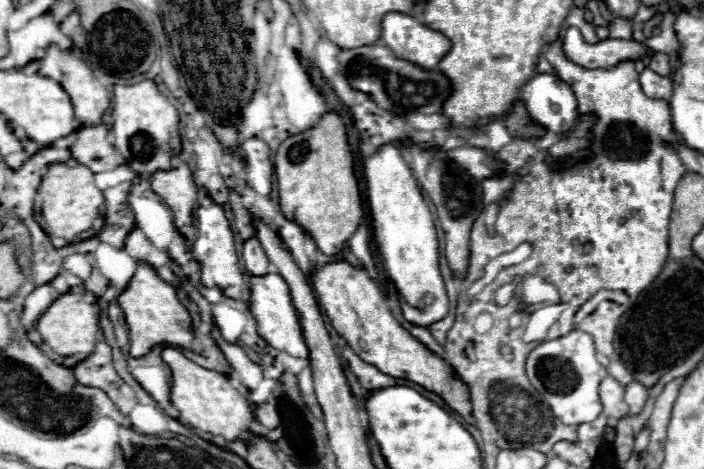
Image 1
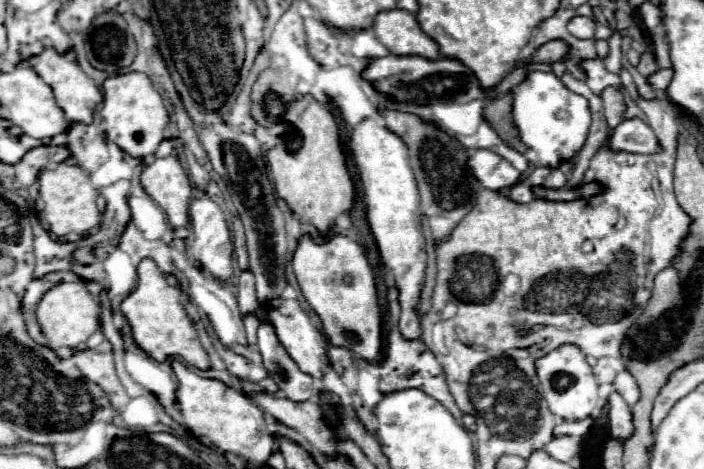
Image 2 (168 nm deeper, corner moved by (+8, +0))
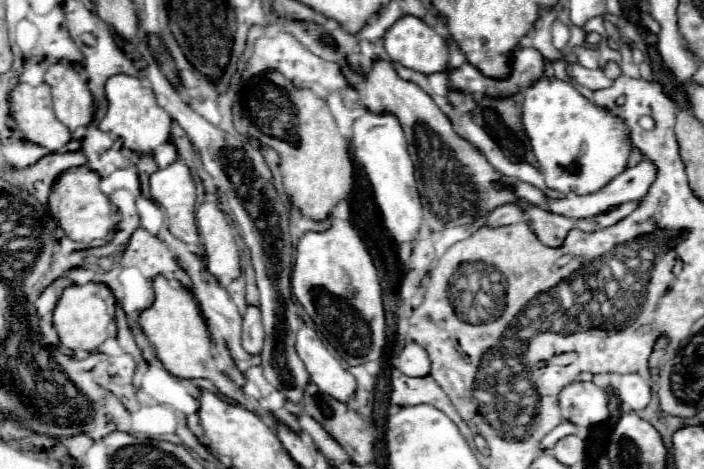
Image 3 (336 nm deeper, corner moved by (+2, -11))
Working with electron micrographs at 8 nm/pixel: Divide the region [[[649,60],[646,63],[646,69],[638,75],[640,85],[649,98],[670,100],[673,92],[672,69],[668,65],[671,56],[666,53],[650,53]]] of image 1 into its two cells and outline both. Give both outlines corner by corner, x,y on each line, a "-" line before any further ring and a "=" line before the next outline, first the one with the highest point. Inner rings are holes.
650,53
649,58
652,57
652,61
649,60
646,63
646,66
649,69
652,69
654,73
658,73
658,75
663,76
672,76
673,65
670,67
668,65
668,60
671,60
671,56
666,53
=
646,66
646,69
638,75
640,85
649,98
670,100
673,92
672,76
663,76
654,73

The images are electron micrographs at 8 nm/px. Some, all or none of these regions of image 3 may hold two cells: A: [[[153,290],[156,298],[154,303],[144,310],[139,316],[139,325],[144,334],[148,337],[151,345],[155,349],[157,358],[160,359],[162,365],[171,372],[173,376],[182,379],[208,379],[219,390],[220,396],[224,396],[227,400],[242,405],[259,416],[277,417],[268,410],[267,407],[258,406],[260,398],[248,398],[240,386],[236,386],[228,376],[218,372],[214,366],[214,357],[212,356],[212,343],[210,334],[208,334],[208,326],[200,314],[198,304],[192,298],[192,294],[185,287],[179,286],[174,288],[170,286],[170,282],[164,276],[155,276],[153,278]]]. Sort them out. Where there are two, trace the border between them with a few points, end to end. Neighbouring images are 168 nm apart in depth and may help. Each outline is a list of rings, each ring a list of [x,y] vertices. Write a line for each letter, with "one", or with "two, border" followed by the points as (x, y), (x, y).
A: one

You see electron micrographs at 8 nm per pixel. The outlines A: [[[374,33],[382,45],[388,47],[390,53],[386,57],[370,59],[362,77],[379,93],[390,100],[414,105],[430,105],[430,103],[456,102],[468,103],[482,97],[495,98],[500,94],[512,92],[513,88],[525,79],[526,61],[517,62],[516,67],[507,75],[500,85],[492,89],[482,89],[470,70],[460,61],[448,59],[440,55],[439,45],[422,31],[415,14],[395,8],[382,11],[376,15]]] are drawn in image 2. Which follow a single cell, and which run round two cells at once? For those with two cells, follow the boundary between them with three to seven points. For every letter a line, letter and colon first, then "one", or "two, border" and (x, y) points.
A: two, border (394, 55), (416, 54), (430, 60), (440, 57)

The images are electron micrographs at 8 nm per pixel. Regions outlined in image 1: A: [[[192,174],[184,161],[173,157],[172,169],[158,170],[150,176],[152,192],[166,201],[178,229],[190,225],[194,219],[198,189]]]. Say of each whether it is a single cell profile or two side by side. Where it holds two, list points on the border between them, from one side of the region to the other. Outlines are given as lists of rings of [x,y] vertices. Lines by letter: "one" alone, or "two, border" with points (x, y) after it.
A: one

